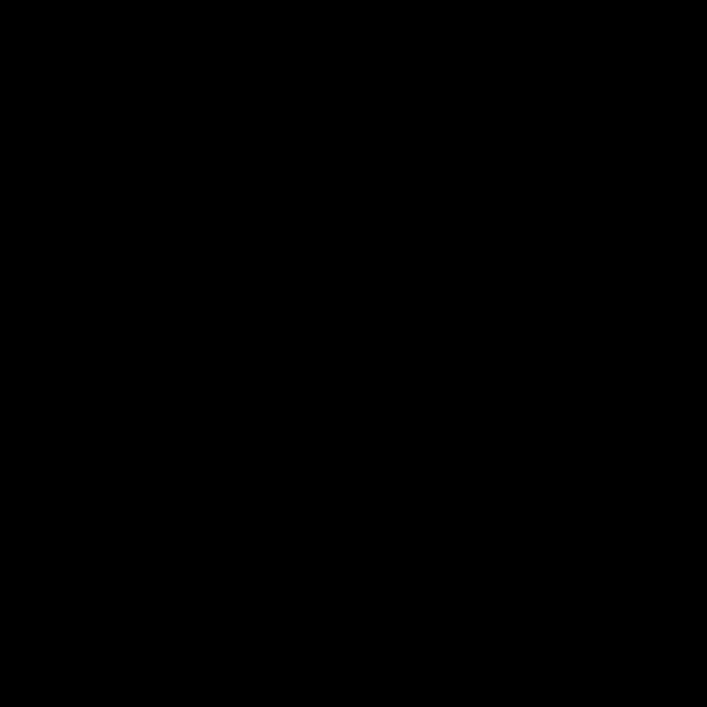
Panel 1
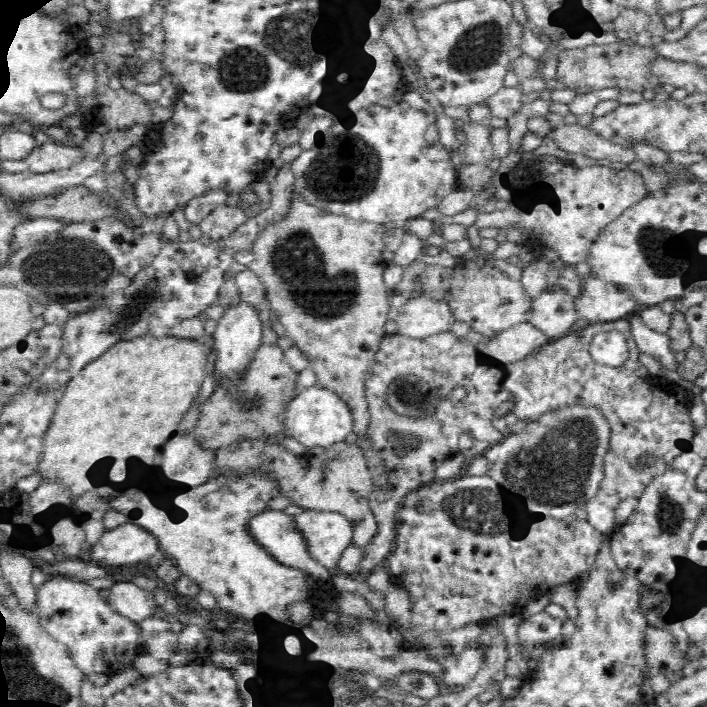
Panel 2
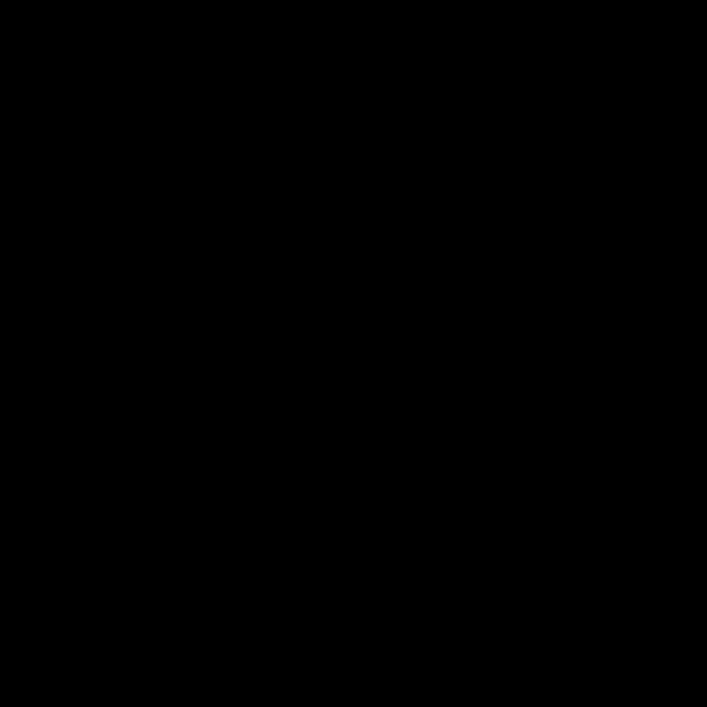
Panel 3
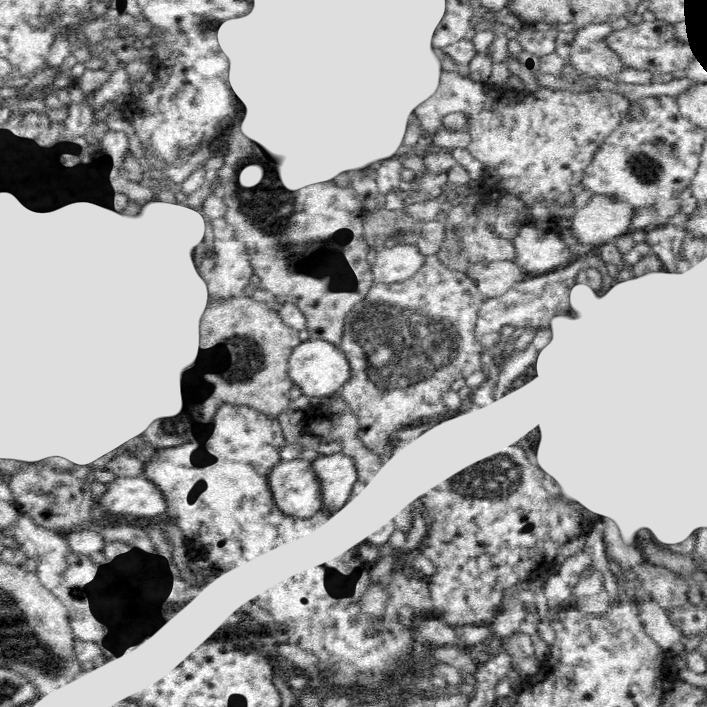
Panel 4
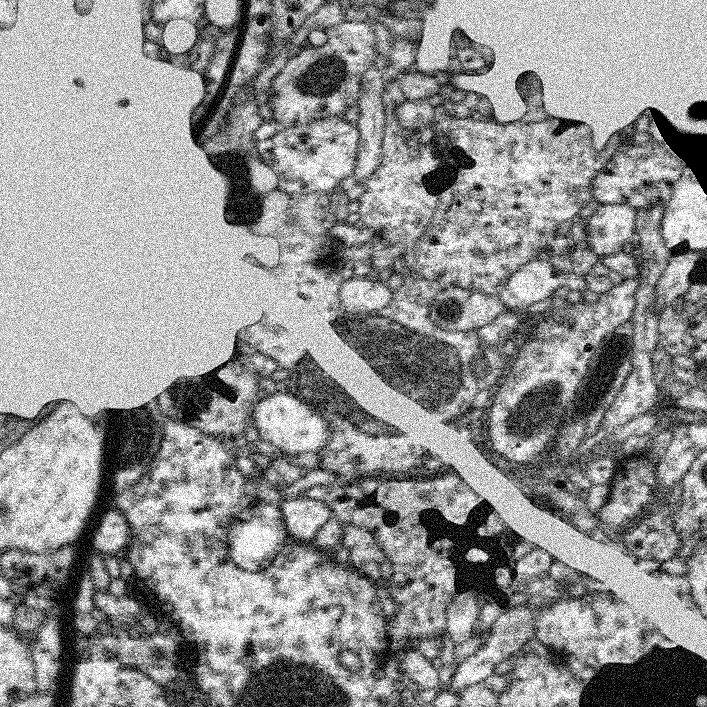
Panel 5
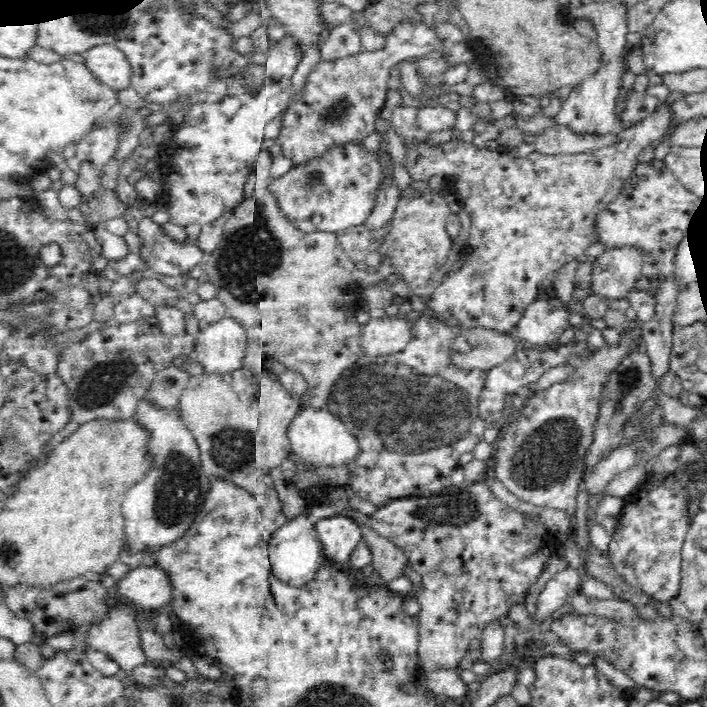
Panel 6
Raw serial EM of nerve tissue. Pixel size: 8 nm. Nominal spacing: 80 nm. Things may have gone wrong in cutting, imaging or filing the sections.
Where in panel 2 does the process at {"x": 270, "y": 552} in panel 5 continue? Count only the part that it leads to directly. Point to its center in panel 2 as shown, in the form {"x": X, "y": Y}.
{"x": 276, "y": 530}

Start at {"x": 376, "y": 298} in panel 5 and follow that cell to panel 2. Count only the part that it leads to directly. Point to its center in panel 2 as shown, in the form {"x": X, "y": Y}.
{"x": 420, "y": 318}

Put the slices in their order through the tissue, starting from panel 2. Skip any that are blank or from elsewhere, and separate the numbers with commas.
2, 4, 6, 5

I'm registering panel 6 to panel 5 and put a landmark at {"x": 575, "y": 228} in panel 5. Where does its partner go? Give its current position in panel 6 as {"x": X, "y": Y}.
{"x": 589, "y": 267}

